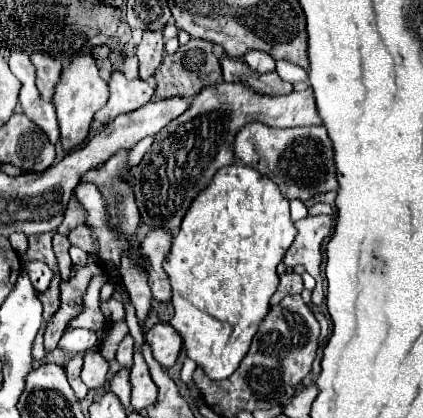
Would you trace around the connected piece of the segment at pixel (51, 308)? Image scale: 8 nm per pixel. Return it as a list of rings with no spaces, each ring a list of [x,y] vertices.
[[[52,278],[50,292],[40,294],[40,300],[44,304],[44,320],[50,320],[56,314],[58,306],[60,306],[60,280]]]

